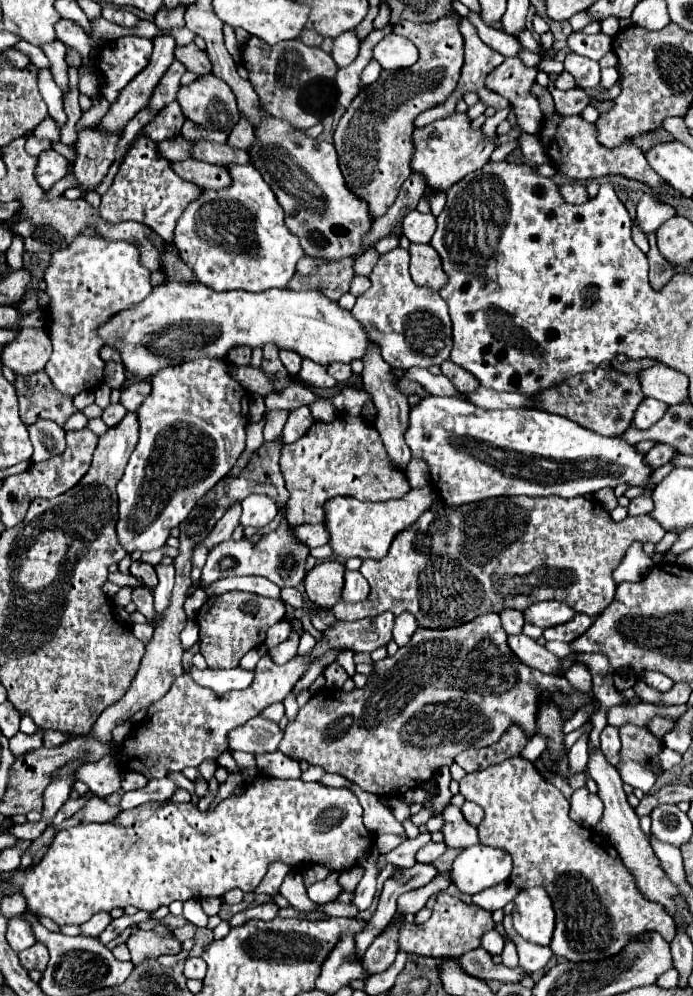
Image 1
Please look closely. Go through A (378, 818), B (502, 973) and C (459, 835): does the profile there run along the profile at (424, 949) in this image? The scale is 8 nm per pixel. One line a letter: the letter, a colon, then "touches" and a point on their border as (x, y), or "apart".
A: apart
B: touches (468, 952)
C: apart

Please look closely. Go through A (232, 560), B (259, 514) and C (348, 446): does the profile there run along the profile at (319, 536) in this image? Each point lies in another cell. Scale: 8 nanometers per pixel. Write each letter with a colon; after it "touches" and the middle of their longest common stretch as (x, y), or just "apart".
A: touches (297, 538)
B: apart
C: touches (307, 523)

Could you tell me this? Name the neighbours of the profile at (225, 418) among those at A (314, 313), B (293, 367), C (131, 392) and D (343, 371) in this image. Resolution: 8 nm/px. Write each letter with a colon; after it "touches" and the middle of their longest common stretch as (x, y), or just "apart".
A: touches (185, 362)
B: apart
C: touches (145, 397)
D: apart

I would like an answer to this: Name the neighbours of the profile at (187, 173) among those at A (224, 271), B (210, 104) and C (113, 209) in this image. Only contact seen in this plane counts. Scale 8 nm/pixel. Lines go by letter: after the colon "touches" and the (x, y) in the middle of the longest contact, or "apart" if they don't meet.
A: touches (223, 187)
B: apart
C: touches (185, 179)

